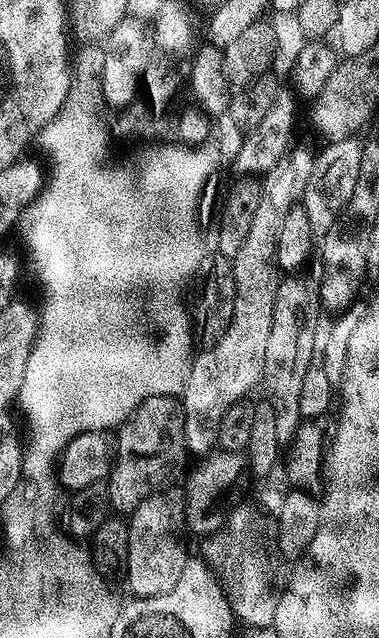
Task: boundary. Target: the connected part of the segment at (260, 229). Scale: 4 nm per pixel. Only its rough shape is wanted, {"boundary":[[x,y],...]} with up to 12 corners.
{"boundary":[[292,147],[231,258],[230,327],[193,360],[184,446],[217,448],[222,415],[264,380],[278,231],[312,151]]}

